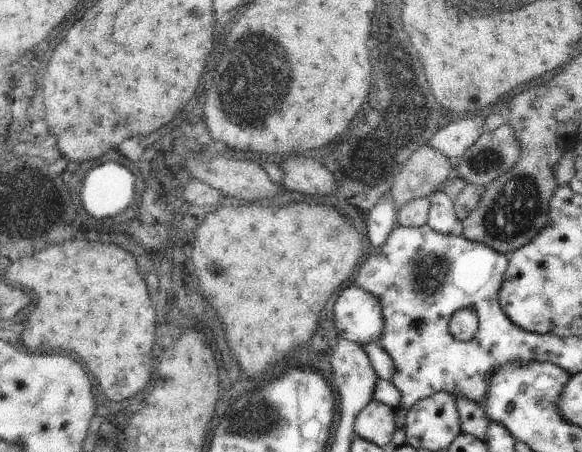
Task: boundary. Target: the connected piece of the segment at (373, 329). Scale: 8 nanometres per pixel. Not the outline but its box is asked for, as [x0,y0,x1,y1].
[334,284,384,346]

